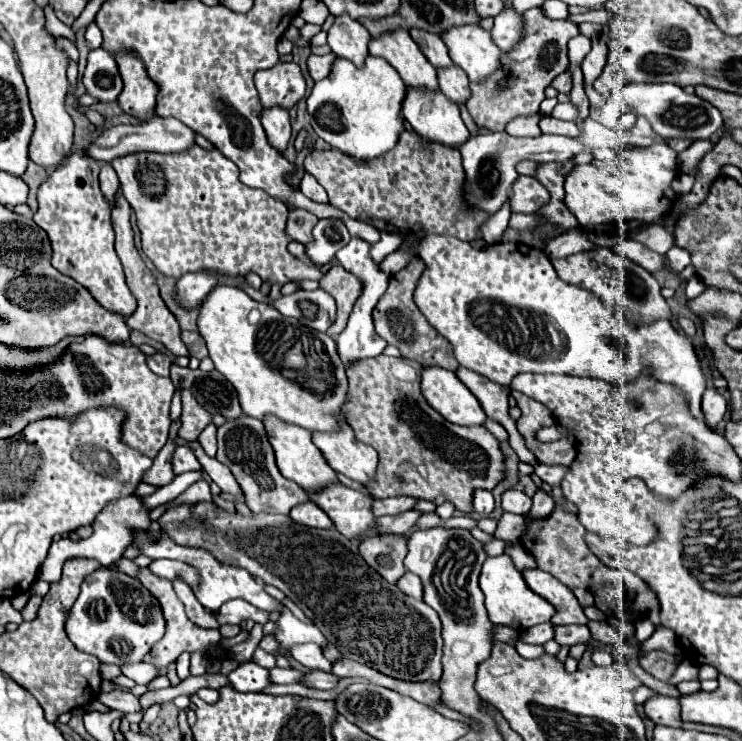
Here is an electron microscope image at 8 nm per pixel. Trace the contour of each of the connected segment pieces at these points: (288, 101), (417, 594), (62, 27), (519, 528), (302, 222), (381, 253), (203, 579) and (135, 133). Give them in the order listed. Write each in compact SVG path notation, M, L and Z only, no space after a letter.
M278 62L274 68L256 74L256 88L264 108L292 108L306 92L306 82L296 62Z
M406 572L406 574L400 578L398 586L400 586L400 590L404 590L404 594L408 594L408 596L412 596L412 598L422 598L422 582L420 582L420 578L418 578L416 574Z
M49 4L44 8L45 18L46 18L46 30L54 36L64 36L73 42L75 42L75 33L70 27L62 23L56 15Z
M504 512L502 518L498 520L498 528L496 528L494 536L500 538L500 540L504 540L504 542L516 544L522 538L526 526L528 526L526 516L514 516L514 514Z
M290 208L288 222L286 222L286 234L290 240L296 242L308 242L312 238L312 228L316 226L318 218L306 210L300 208Z
M382 232L382 238L376 244L372 244L372 260L376 264L380 264L388 254L398 250L398 246L400 246L400 236L398 234Z
M144 530L134 536L134 544L142 550L142 554L150 556L152 560L156 560L156 558L170 558L170 560L180 560L180 562L186 562L188 566L194 566L194 568L198 570L200 584L198 584L196 588L192 588L192 592L194 592L194 596L198 598L198 602L200 602L204 608L212 610L212 612L216 612L216 610L218 610L224 602L228 602L228 600L242 598L242 600L250 602L252 606L260 608L260 610L266 610L266 612L282 610L284 616L290 616L290 610L288 610L286 606L282 606L280 602L276 602L272 596L268 596L268 594L264 592L264 586L262 586L260 582L256 582L246 570L240 570L240 568L236 568L236 566L224 566L224 564L216 562L216 560L214 560L208 552L204 552L204 550L186 548L186 546L176 546L176 544L168 538L168 534L164 534L164 532L162 532L162 538L160 538L158 542L152 542Z
M154 116L134 126L112 126L104 130L88 148L86 154L92 156L96 162L112 162L114 158L132 154L132 152L180 152L188 146L194 146L194 132L188 130L176 118L160 118Z

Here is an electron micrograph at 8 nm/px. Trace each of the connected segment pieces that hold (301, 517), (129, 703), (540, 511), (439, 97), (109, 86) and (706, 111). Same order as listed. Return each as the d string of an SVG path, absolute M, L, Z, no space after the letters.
M304 502L298 504L292 512L290 518L294 522L300 522L302 526L312 526L312 528L332 528L332 520L324 514L324 510L320 510L314 502Z
M114 690L108 694L100 694L98 700L104 706L108 706L110 710L120 710L120 712L138 712L140 710L138 698L128 690Z
M538 490L534 494L534 502L532 502L532 510L530 510L530 518L532 520L544 520L554 512L554 500L544 492Z
M408 86L406 88L406 98L404 98L404 104L402 104L402 114L422 138L428 138L428 140L434 140L434 142L442 142L446 146L456 146L458 148L470 136L468 128L464 126L462 118L460 118L460 108L454 102L450 102L440 90Z
M96 48L88 54L88 66L84 70L82 82L88 94L100 102L112 102L122 92L122 78L116 60L104 48Z
M626 84L622 88L622 98L630 110L634 110L638 116L648 118L652 128L664 138L706 140L712 138L724 124L722 114L716 106L698 98L696 94L686 94L676 84Z

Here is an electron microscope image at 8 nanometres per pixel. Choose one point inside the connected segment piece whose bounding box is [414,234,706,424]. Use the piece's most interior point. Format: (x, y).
(504, 309)

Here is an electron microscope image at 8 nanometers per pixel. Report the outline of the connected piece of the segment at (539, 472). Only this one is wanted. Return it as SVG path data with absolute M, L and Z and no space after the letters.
M536 464L536 468L534 468L534 474L542 480L542 482L546 482L548 486L558 486L560 484L560 480L564 478L564 474L566 474L566 470L568 468L564 468L564 466L540 466L540 464Z

